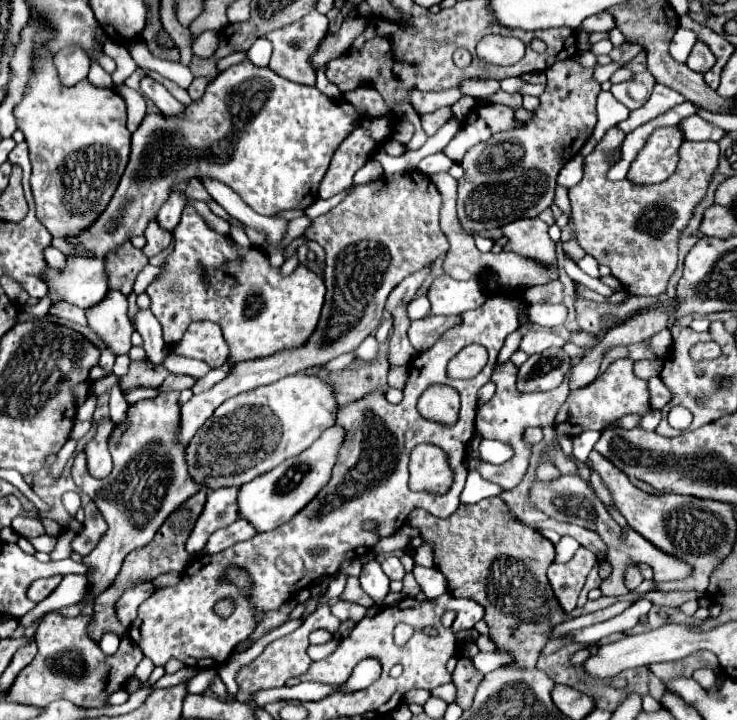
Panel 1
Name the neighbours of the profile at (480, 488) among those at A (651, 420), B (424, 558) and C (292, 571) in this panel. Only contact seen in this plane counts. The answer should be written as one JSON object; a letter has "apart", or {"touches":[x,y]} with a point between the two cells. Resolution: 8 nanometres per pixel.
{"A":"apart","B":"apart","C":{"touches":[464,486]}}

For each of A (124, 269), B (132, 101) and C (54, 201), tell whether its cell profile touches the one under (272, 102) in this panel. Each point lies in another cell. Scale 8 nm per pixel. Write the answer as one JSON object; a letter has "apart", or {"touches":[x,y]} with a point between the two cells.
{"A":{"touches":[105,261]},"B":{"touches":[140,123]},"C":{"touches":[112,195]}}

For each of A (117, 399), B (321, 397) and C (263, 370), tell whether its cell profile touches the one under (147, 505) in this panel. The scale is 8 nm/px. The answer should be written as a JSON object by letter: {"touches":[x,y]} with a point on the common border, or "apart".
{"A":{"touches":[126,415]},"B":{"touches":[187,468]},"C":{"touches":[179,428]}}

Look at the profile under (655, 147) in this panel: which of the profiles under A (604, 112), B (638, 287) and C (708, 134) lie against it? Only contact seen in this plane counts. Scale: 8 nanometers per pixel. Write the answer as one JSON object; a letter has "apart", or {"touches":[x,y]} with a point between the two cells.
{"A":"apart","B":{"touches":[672,173]},"C":{"touches":[682,131]}}

